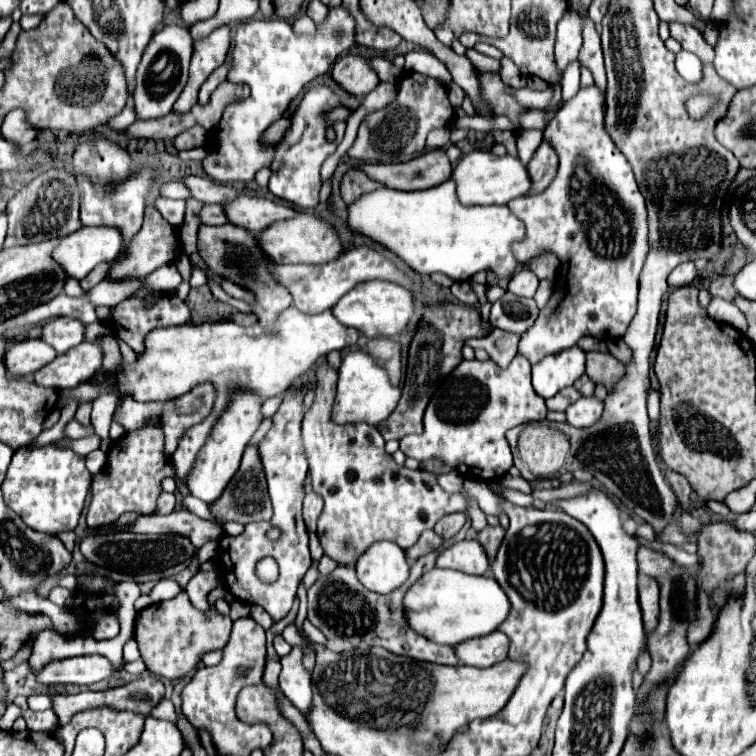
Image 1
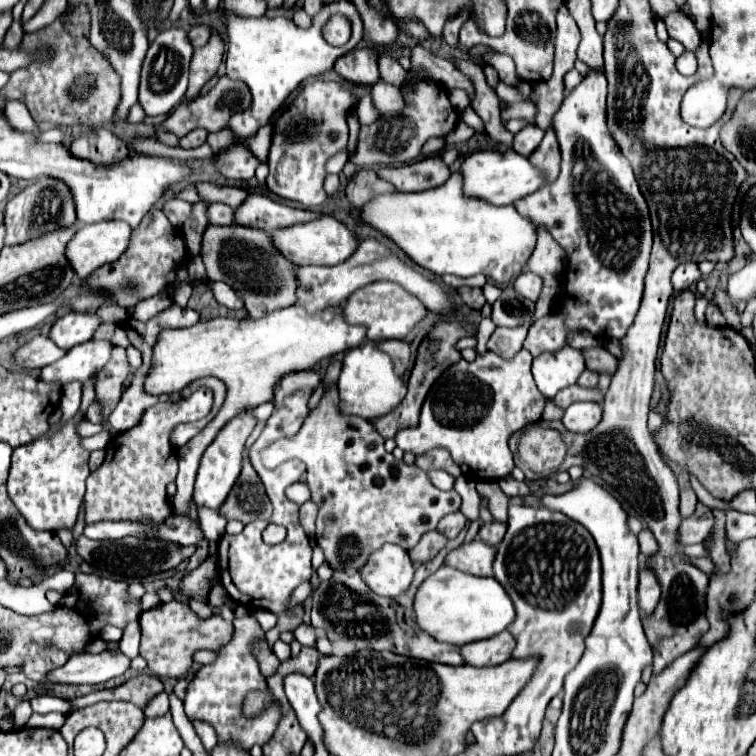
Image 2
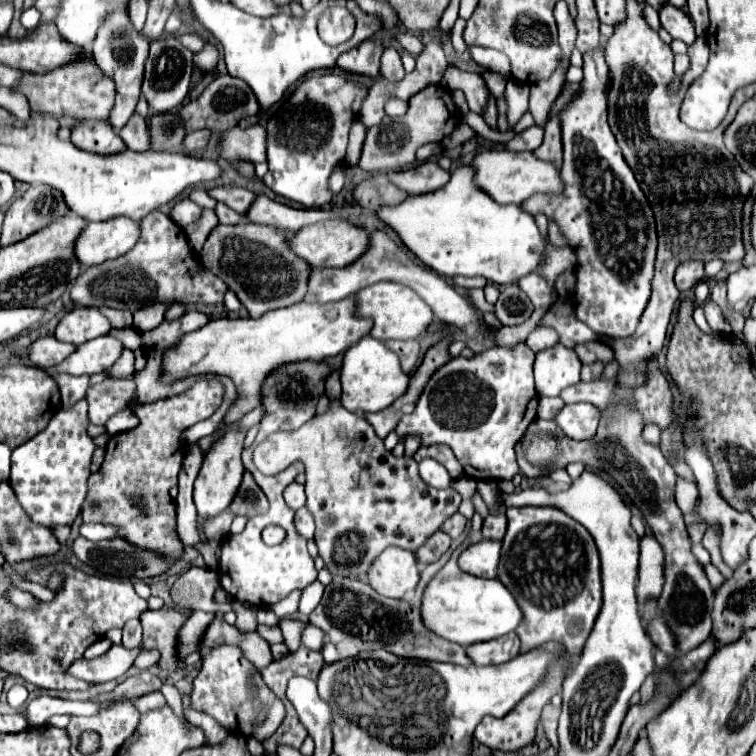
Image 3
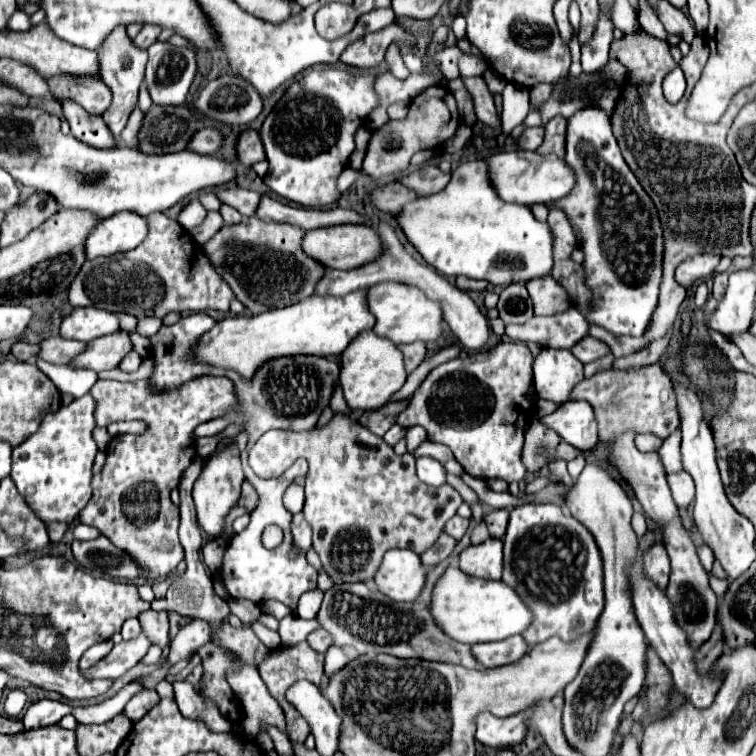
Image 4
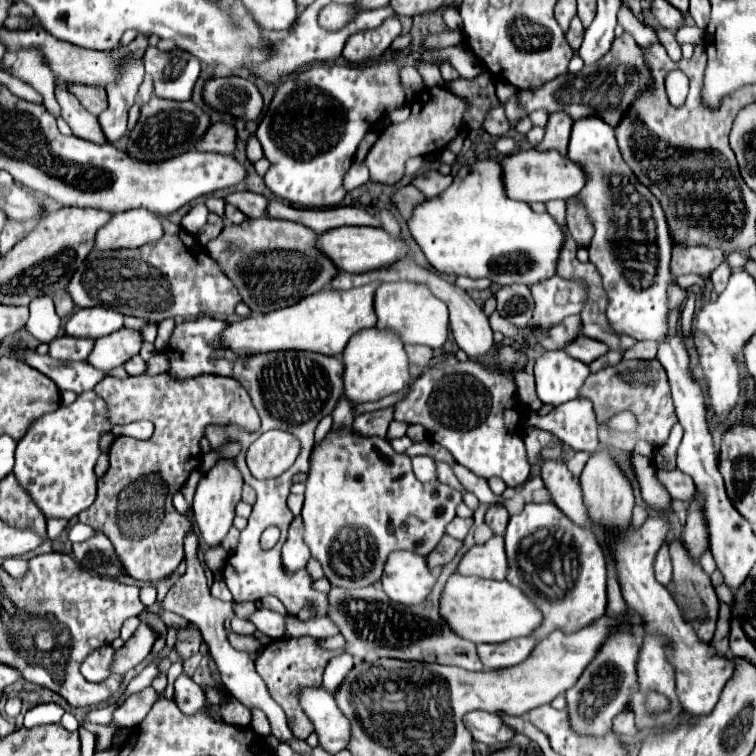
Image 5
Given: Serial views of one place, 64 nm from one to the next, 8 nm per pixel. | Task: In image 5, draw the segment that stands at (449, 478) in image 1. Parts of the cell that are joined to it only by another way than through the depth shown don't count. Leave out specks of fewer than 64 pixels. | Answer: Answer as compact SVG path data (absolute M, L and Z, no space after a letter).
M414 456L412 470L420 482L428 482L428 480L436 478L436 466L430 456Z

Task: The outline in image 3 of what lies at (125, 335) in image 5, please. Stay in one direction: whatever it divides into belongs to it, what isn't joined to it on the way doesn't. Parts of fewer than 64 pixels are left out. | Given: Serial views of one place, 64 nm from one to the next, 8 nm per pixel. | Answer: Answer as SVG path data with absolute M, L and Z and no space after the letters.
M100 336L96 340L90 340L88 344L82 344L76 348L64 364L58 364L56 368L46 368L46 372L68 372L74 376L80 374L96 374L108 370L122 354L124 344L114 336Z

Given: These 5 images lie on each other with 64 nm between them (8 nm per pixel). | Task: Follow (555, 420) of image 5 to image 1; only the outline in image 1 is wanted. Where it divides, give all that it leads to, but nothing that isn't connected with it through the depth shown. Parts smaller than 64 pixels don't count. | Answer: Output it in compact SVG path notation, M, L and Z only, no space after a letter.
M594 396L580 398L566 410L566 422L574 428L590 428L602 416L602 402Z

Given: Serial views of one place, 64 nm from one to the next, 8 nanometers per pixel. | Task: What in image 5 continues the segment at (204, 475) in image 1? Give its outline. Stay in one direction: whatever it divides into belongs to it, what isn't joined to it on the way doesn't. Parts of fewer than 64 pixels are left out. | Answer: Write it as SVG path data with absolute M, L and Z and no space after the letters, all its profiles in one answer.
M230 460L216 462L214 468L200 480L194 494L192 508L194 508L194 522L200 532L200 538L208 544L208 548L216 548L218 544L222 544L222 540L230 532L232 522L234 522L234 508L240 502L242 484L244 484L242 476L240 472L236 472L236 468L232 468Z

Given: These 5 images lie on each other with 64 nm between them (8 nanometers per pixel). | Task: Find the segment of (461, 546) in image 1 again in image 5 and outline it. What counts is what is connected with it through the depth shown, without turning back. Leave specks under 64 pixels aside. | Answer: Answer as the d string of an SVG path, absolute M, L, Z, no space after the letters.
M492 536L482 546L472 546L460 566L458 572L462 576L478 576L478 578L490 578L490 580L506 580L508 574L508 558L504 550L504 538Z

